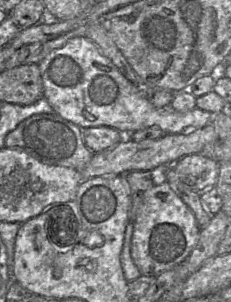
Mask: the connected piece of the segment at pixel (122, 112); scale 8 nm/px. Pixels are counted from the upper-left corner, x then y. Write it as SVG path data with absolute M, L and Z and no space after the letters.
M86 37L70 39L62 47L47 54L38 65L43 80L44 98L56 114L80 128L108 126L123 135L129 135L141 129L158 126L165 135L180 134L203 128L213 117L212 113L197 107L185 113L173 110L171 105L167 108L156 108L143 91L130 82Z

